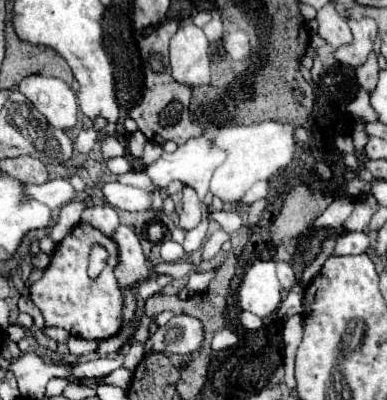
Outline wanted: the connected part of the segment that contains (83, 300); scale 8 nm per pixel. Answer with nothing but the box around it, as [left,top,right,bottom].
[31,224,123,340]

